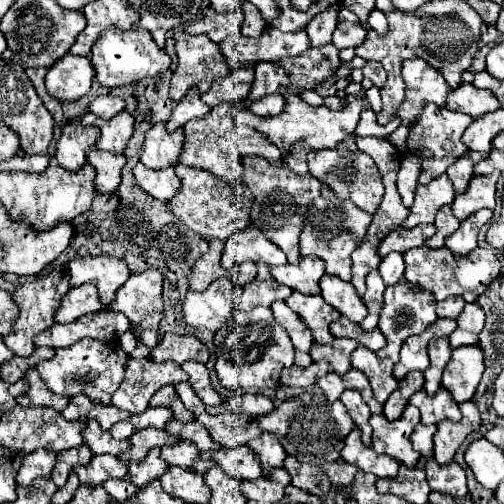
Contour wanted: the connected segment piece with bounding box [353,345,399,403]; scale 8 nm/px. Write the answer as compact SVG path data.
M357 347L353 351L353 367L363 371L373 387L373 395L377 401L385 403L387 397L399 387L397 379L393 379L393 361L379 359L367 347Z

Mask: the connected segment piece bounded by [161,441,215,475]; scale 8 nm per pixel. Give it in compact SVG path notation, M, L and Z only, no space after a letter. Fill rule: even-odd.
M181 441L173 447L163 447L161 459L167 461L169 465L175 465L175 467L181 467L181 469L187 469L187 471L195 471L199 475L207 473L209 467L215 465L211 459L209 461L201 459L199 449L193 443L185 443L185 441Z

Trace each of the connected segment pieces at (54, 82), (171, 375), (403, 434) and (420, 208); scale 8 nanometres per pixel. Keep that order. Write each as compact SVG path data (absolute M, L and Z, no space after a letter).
M67 53L45 75L47 93L59 101L77 101L89 93L93 81L93 63L89 57Z
M147 357L129 359L123 383L113 393L111 403L135 415L147 409L147 403L157 389L161 389L163 385L171 385L171 383L177 385L181 381L187 381L187 375L173 361L155 363L153 359L147 359Z
M407 405L401 419L397 421L387 421L383 415L373 415L371 417L373 449L377 453L391 455L397 461L413 467L419 461L419 455L417 451L413 451L409 437L417 423L419 423L419 411L413 405Z
M439 175L427 185L419 185L415 191L415 203L409 217L401 223L403 229L413 229L421 223L433 223L437 211L443 205L451 205L455 199L455 187L447 175Z

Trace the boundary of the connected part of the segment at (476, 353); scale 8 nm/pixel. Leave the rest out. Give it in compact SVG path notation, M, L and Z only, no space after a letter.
M465 345L461 349L453 349L451 361L443 371L441 387L445 387L457 403L471 401L483 371L485 371L483 353L477 345Z

